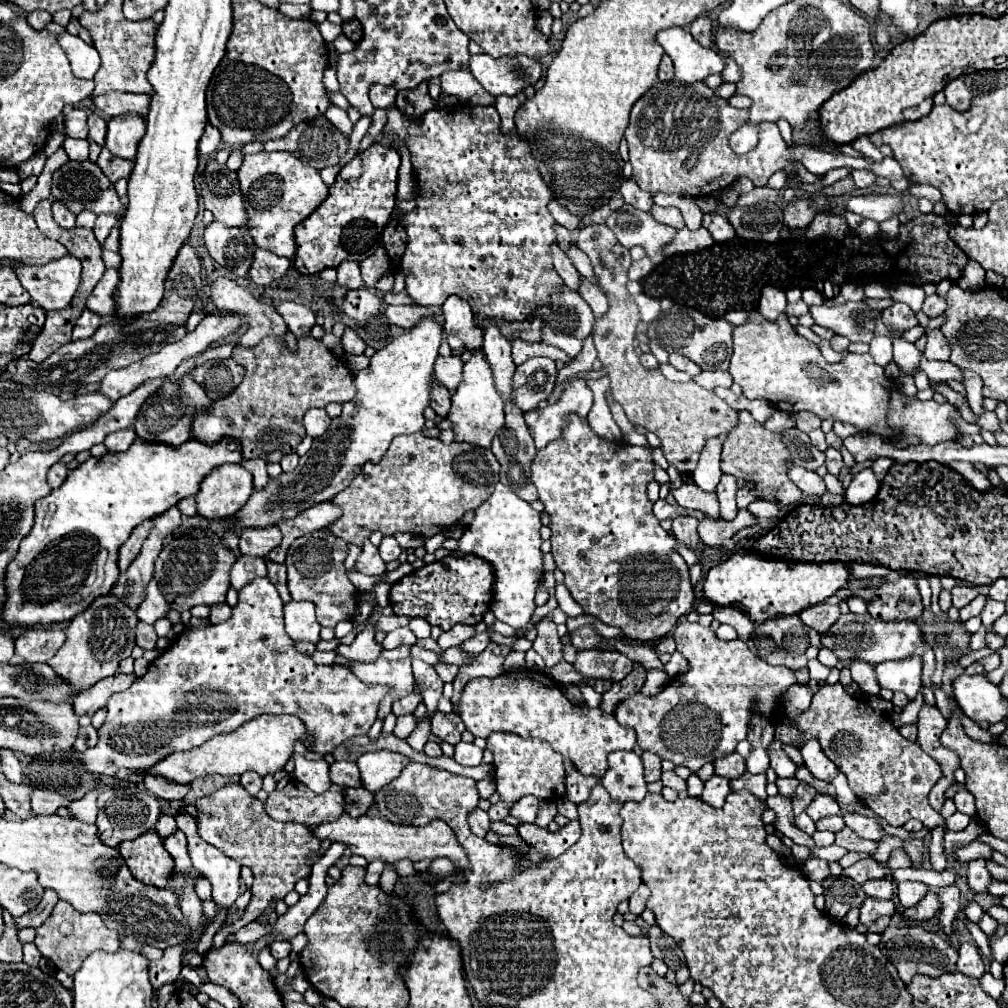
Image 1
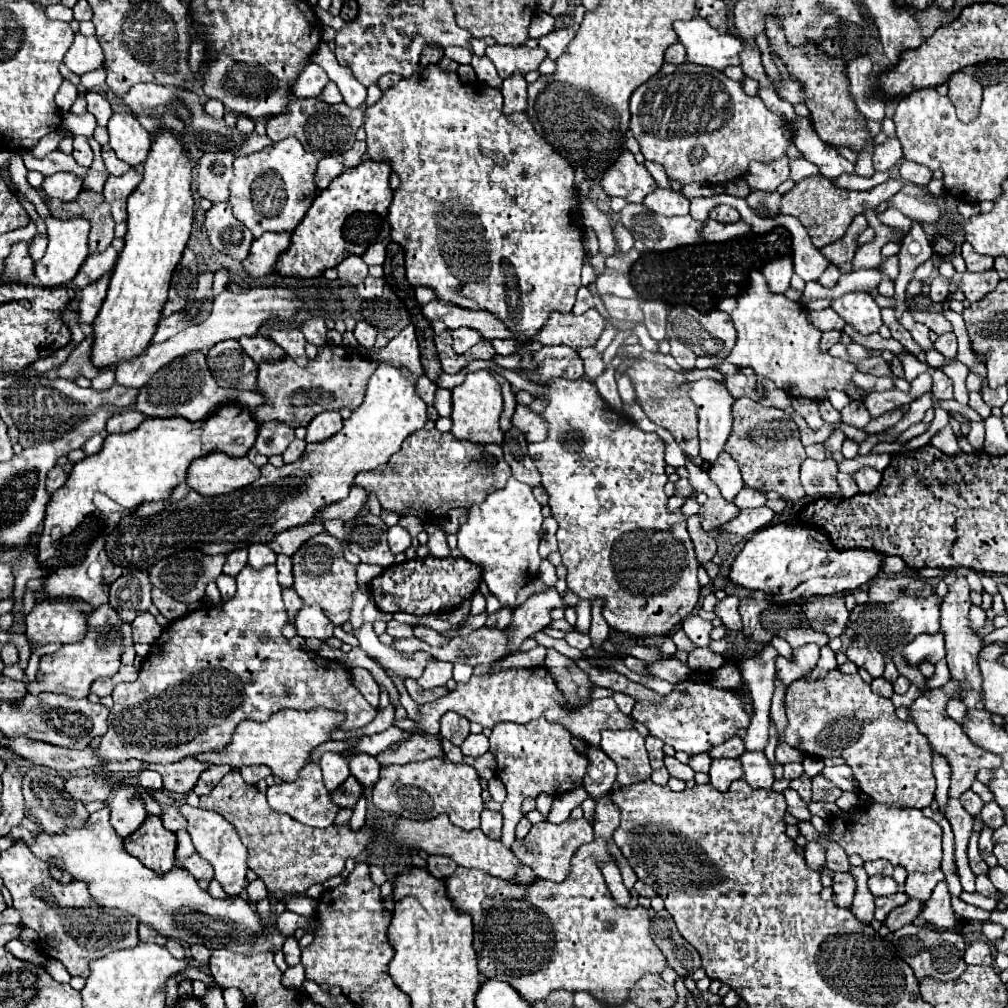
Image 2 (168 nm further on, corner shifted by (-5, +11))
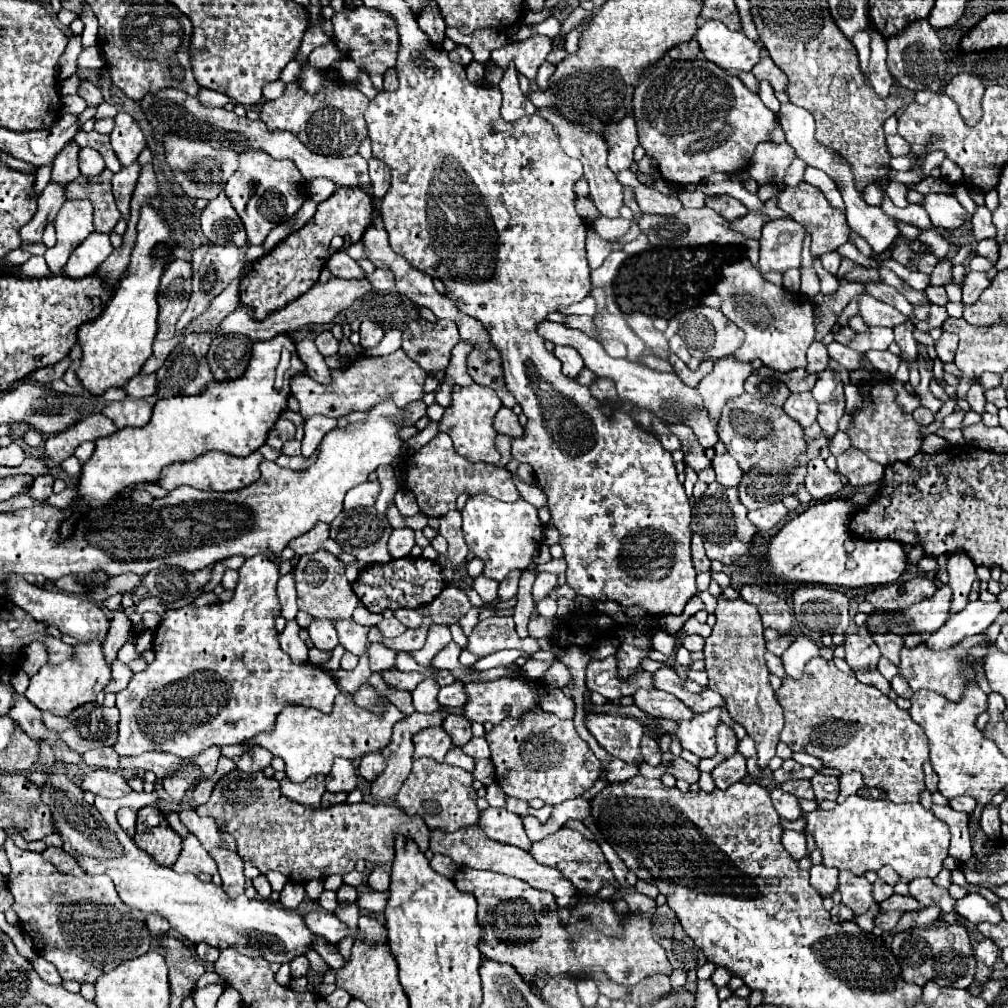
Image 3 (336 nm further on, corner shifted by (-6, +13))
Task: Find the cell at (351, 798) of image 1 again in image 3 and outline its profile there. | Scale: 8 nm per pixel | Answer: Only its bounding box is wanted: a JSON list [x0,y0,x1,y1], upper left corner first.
[321,791,349,807]

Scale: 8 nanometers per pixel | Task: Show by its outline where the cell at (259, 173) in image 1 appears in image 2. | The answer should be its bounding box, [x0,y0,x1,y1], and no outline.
[230,137,318,239]

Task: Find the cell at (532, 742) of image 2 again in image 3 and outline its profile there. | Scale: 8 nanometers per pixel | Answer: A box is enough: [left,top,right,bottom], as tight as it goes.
[485,709,601,803]

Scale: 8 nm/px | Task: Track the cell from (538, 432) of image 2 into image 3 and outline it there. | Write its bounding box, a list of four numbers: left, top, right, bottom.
[495,407,525,437]

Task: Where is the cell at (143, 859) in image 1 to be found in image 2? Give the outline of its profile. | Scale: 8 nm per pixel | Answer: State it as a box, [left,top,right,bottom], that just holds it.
[124,815,176,873]

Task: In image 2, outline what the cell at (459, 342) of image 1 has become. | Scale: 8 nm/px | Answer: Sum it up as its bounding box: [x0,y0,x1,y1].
[452,329,482,355]

